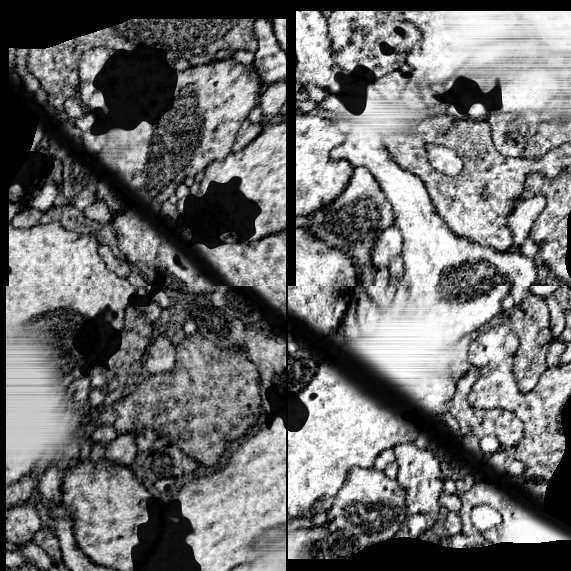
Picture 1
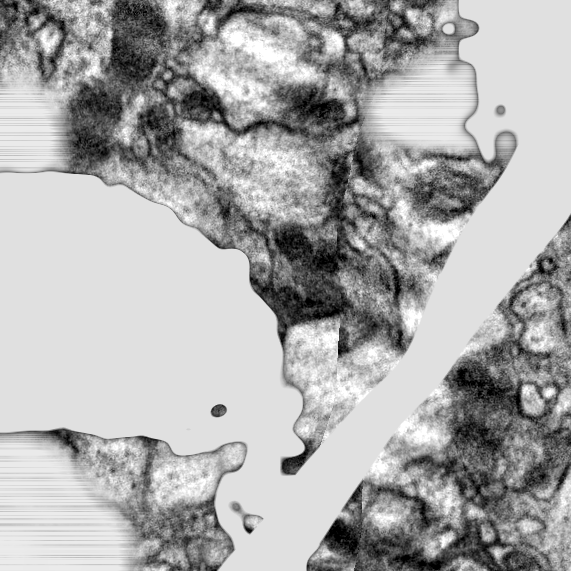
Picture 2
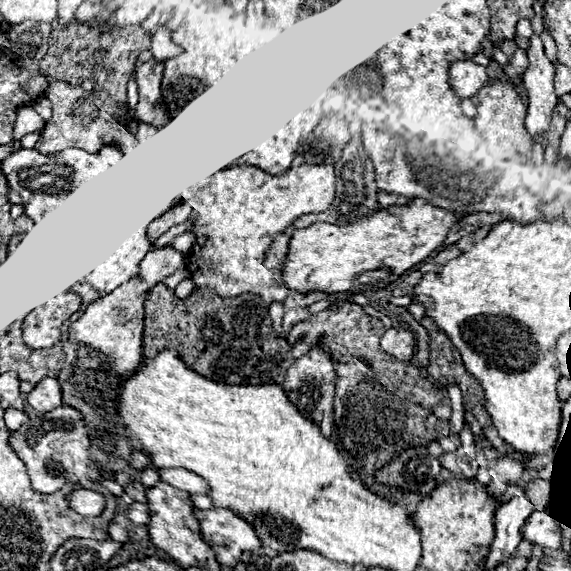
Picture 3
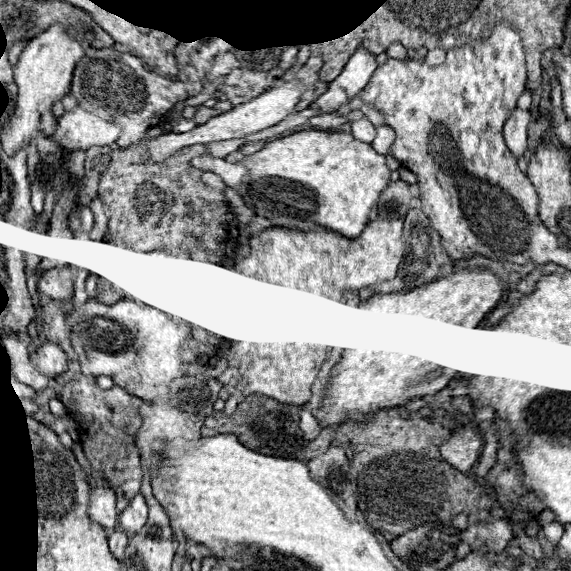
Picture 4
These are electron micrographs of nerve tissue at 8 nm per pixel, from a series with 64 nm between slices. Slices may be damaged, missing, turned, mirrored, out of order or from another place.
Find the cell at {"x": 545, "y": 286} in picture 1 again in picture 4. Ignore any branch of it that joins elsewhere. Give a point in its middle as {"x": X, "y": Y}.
{"x": 51, "y": 361}

